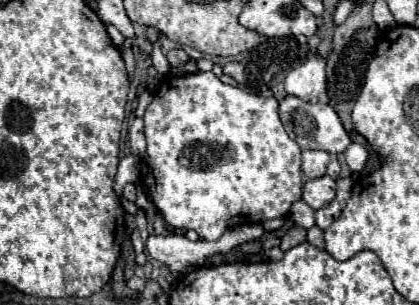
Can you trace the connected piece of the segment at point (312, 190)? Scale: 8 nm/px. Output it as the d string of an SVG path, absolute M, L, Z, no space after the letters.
M329 175L305 181L305 185L303 185L303 201L309 207L313 207L315 211L327 207L333 199L335 199L335 179L331 179Z

